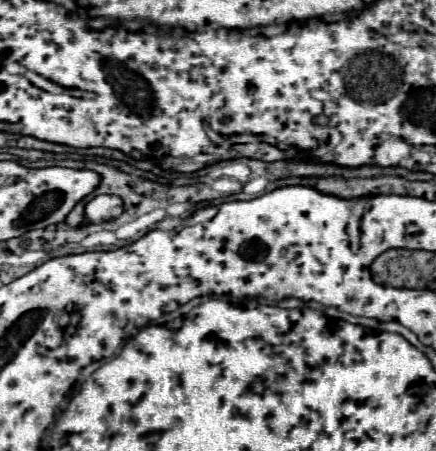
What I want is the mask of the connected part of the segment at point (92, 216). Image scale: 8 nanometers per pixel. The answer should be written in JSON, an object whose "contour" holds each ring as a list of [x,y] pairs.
{"contour":[[[96,195],[88,201],[86,205],[86,219],[90,223],[100,223],[100,221],[110,221],[116,219],[122,213],[122,199],[116,195]]]}

